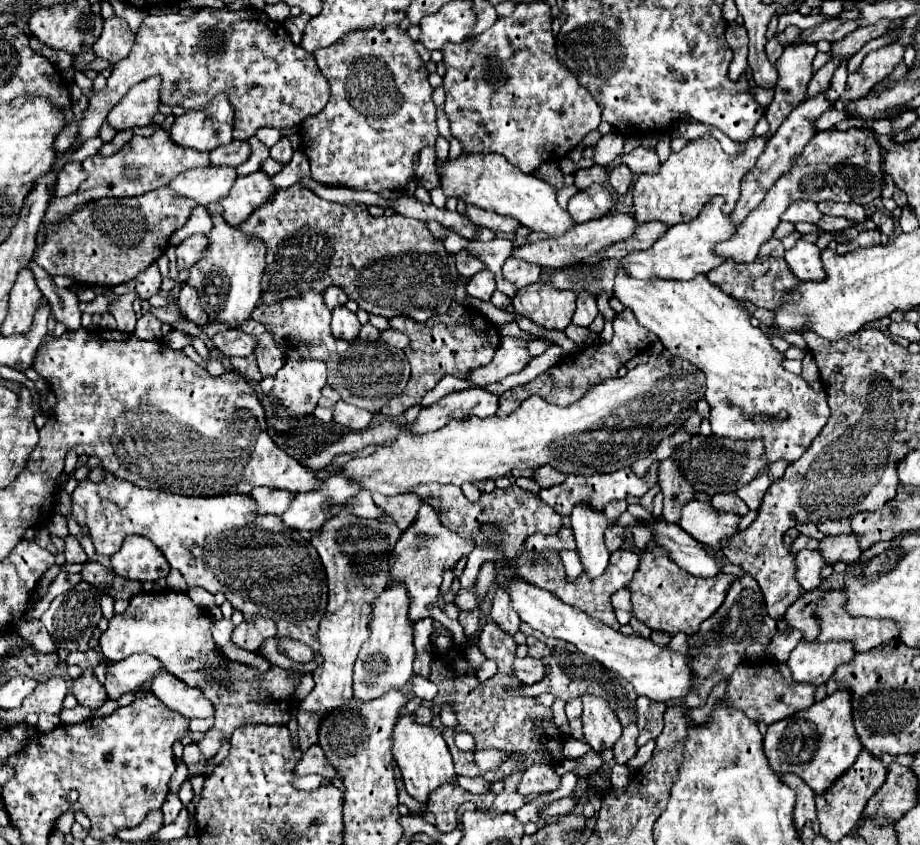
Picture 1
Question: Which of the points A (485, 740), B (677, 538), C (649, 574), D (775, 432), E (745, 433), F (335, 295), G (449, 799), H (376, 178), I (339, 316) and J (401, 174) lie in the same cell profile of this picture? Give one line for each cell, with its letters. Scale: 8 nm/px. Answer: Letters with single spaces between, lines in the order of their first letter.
A
B
C
D E
F
G
H J
I

